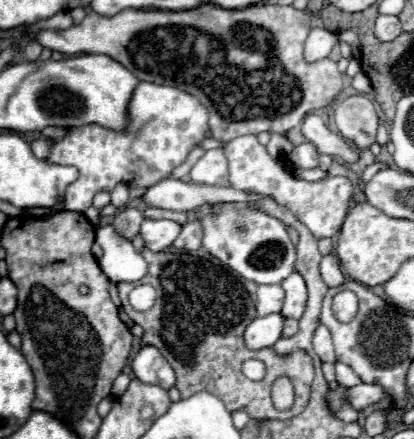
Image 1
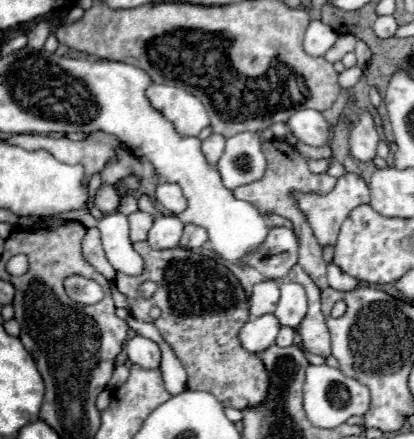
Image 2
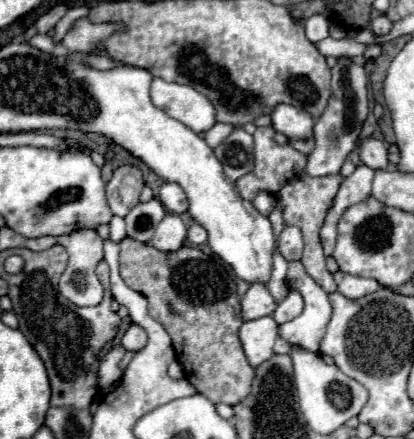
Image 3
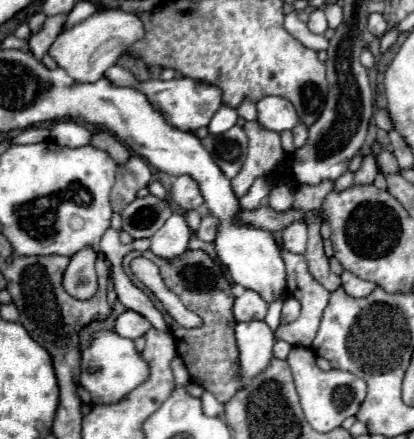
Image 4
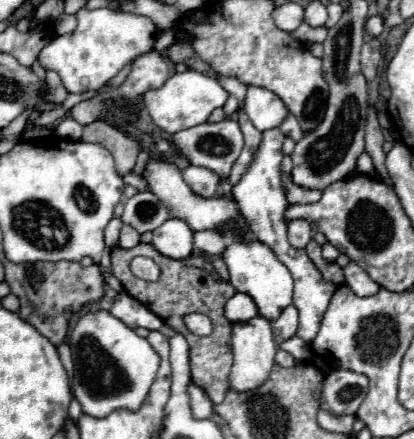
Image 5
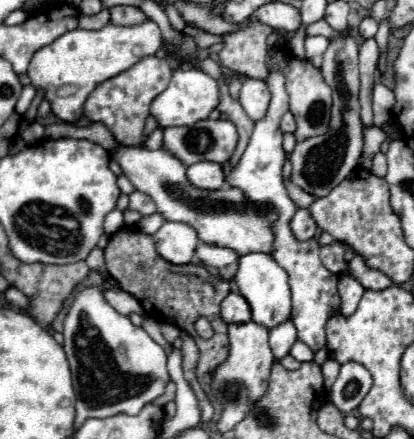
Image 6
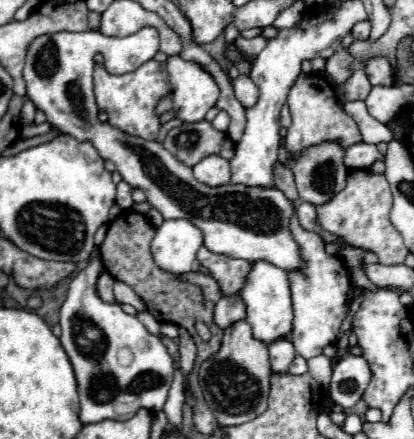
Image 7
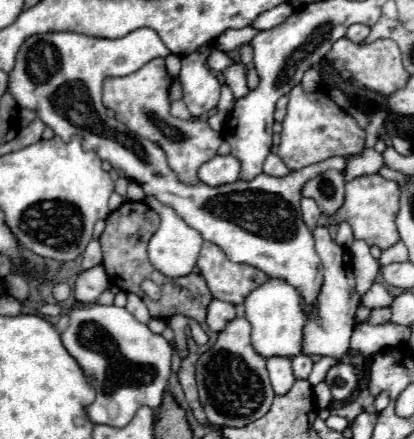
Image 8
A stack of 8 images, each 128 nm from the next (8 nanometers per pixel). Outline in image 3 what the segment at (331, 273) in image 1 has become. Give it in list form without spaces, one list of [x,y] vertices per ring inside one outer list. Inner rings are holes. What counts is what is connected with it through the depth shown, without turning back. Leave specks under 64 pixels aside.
[[[338,270],[334,274],[334,280],[338,284],[338,292],[344,294],[346,298],[362,298],[366,294],[372,294],[380,288],[380,284],[376,280],[368,280],[368,278],[358,278],[352,274],[346,274],[342,270]]]

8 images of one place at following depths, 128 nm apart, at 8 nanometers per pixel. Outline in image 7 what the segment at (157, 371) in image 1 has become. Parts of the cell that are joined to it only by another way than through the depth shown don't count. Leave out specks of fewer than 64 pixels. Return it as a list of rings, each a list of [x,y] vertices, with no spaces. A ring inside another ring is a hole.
[[[102,272],[102,274],[98,276],[98,282],[96,282],[96,294],[98,294],[104,302],[114,302],[112,284],[114,284],[114,278],[112,278],[108,272]]]

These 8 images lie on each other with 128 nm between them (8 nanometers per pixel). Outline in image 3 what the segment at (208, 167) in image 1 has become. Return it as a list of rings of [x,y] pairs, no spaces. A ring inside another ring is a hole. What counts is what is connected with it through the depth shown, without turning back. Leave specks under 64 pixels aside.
[[[216,122],[206,134],[204,134],[204,140],[210,148],[216,148],[218,144],[222,144],[222,140],[234,130],[232,124],[224,124],[224,122]]]

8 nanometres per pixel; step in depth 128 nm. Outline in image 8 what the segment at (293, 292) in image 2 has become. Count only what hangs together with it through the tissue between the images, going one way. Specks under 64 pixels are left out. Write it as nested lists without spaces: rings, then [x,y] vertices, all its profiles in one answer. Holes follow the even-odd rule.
[[[268,358],[268,372],[270,372],[270,380],[274,386],[274,392],[278,396],[286,394],[292,384],[294,384],[294,374],[292,374],[292,366],[290,366],[290,358]]]

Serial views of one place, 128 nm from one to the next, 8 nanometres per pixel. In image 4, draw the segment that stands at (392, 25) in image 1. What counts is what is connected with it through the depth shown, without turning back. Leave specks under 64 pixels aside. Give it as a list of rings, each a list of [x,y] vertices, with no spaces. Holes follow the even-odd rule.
[[[370,14],[370,18],[368,18],[368,30],[370,30],[374,36],[384,36],[384,32],[388,30],[388,24],[386,24],[386,20],[382,18],[382,14]]]

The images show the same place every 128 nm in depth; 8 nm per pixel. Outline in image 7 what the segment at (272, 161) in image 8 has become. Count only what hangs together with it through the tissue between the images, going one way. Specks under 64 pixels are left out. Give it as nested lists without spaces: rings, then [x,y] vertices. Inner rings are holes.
[[[278,162],[274,167],[274,186],[280,188],[290,200],[298,200],[296,184],[294,184],[294,174],[288,166]]]

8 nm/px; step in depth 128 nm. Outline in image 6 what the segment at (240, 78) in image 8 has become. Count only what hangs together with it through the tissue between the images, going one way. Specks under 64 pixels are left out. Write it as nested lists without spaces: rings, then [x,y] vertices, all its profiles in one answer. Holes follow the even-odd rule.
[[[244,78],[238,100],[252,120],[260,120],[268,110],[268,86],[256,78]]]

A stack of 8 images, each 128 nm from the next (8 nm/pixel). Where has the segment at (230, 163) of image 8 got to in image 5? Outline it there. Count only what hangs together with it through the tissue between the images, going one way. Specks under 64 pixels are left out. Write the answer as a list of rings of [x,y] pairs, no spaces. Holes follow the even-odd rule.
[[[188,166],[184,170],[184,180],[186,184],[204,198],[212,198],[218,194],[218,186],[220,186],[220,176],[216,176],[212,170],[208,168],[200,168],[200,166]]]

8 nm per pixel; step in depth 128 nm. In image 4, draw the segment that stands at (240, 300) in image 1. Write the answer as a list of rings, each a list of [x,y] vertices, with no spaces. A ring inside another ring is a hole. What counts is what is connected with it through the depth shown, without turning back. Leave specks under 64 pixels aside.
[[[150,250],[146,252],[130,252],[124,256],[124,262],[122,262],[122,268],[124,272],[130,276],[130,280],[150,296],[150,300],[156,304],[156,308],[160,306],[158,298],[132,274],[130,270],[130,260],[136,258],[136,256],[144,256],[148,260],[152,260],[158,268],[160,268],[160,274],[162,274],[162,280],[164,284],[168,286],[170,292],[174,292],[182,304],[196,312],[202,320],[204,320],[204,326],[202,328],[194,328],[194,330],[186,330],[182,326],[178,326],[166,312],[164,312],[164,318],[168,320],[168,324],[172,326],[172,334],[176,338],[176,348],[178,348],[178,354],[182,356],[190,376],[192,376],[192,382],[202,386],[206,392],[214,394],[220,402],[228,402],[244,384],[242,384],[242,378],[238,374],[238,364],[236,364],[236,338],[234,338],[234,326],[236,326],[236,320],[232,316],[232,304],[234,304],[234,294],[232,294],[232,286],[230,282],[226,280],[224,272],[222,272],[222,266],[212,260],[206,252],[202,250],[186,250],[182,256],[176,256],[172,260],[164,260],[156,254],[152,254]]]

